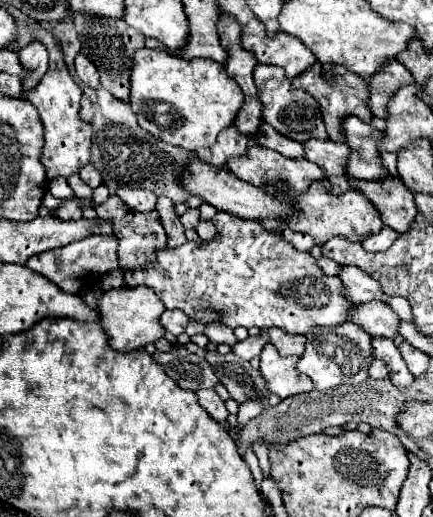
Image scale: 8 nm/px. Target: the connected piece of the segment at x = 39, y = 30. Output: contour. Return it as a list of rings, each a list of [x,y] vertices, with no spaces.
[[[36,26],[36,28],[32,28],[32,38],[40,40],[48,48],[50,64],[48,64],[48,72],[44,74],[42,82],[38,82],[38,86],[30,94],[24,94],[24,98],[30,100],[38,108],[38,114],[44,124],[44,146],[42,146],[40,160],[46,168],[46,180],[52,182],[54,178],[68,178],[72,174],[78,174],[78,170],[90,162],[90,148],[92,148],[94,130],[92,130],[90,122],[80,118],[82,90],[72,80],[72,76],[62,60],[62,52],[56,44],[54,34],[42,26]]]

